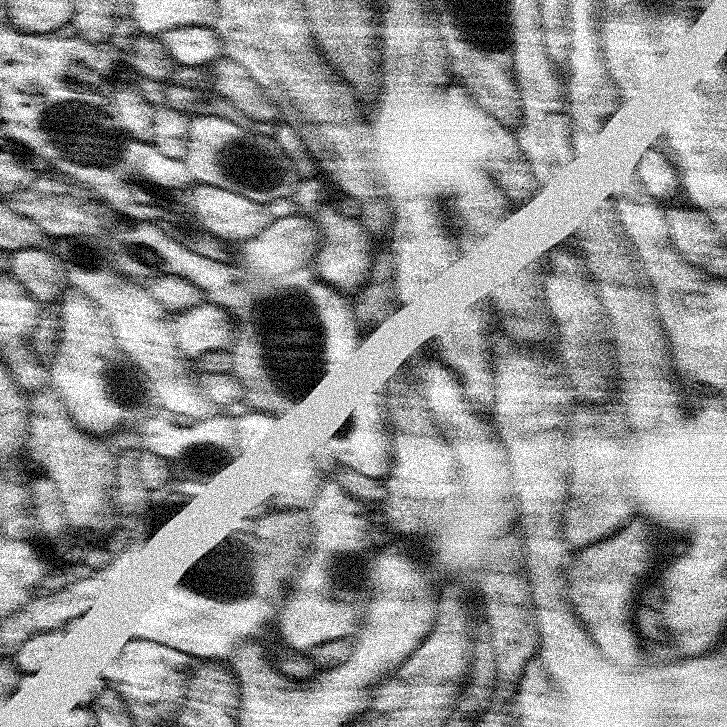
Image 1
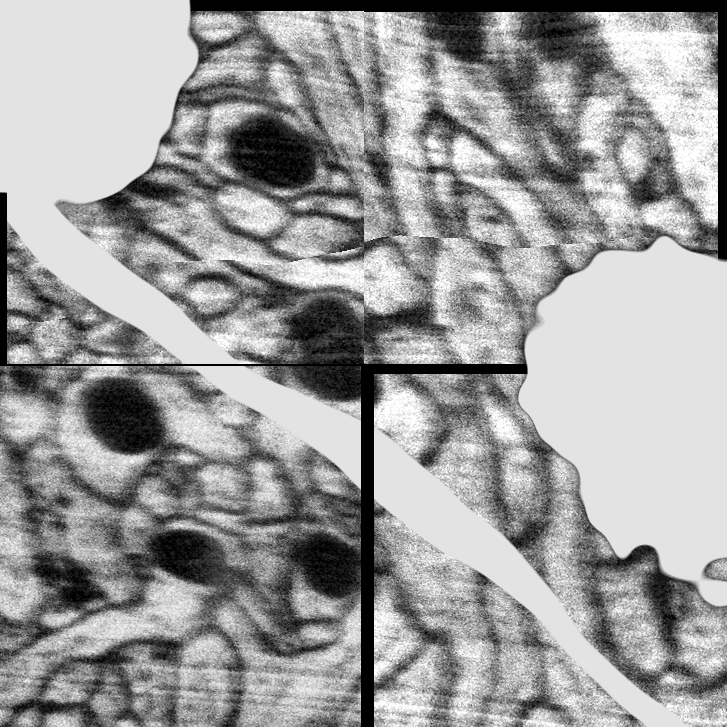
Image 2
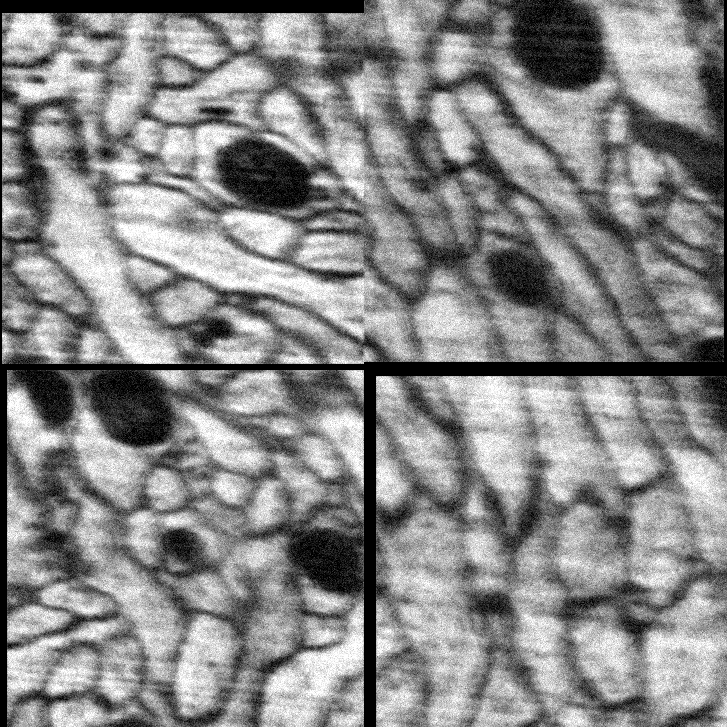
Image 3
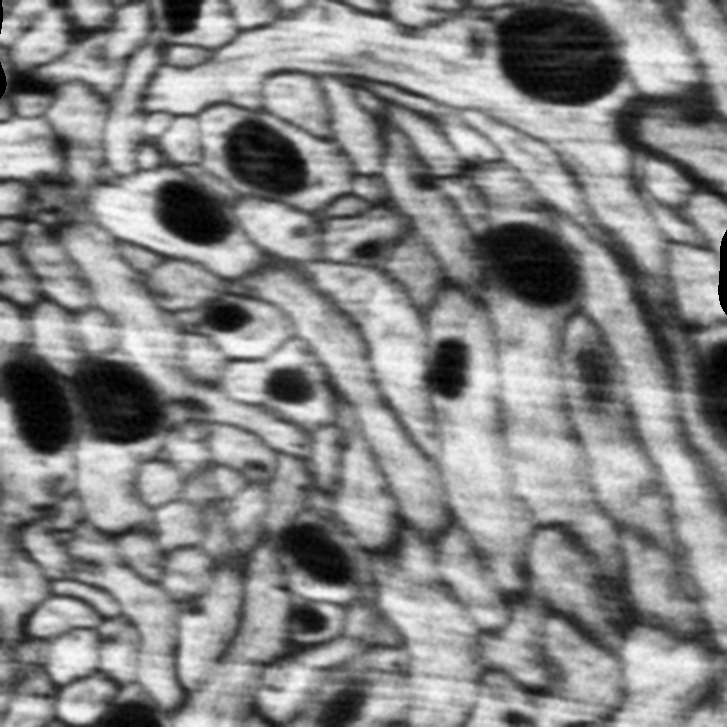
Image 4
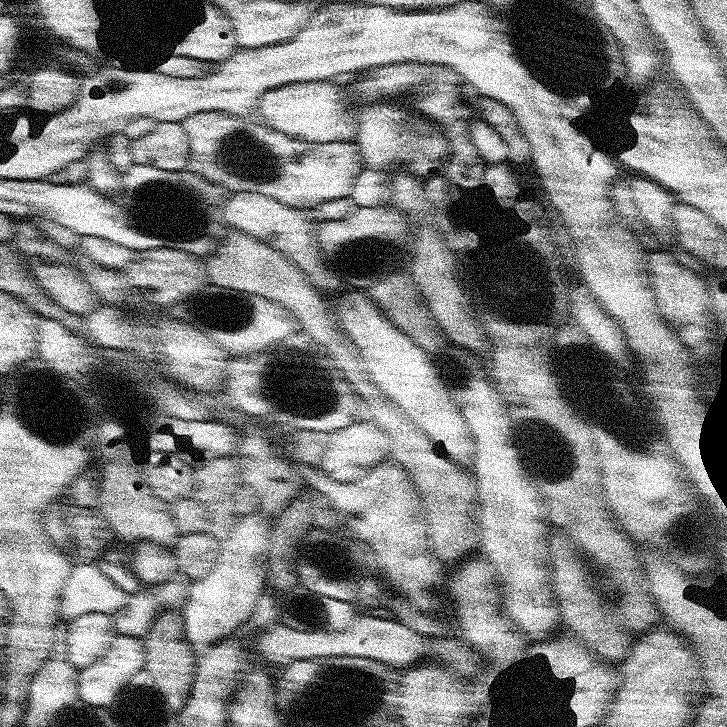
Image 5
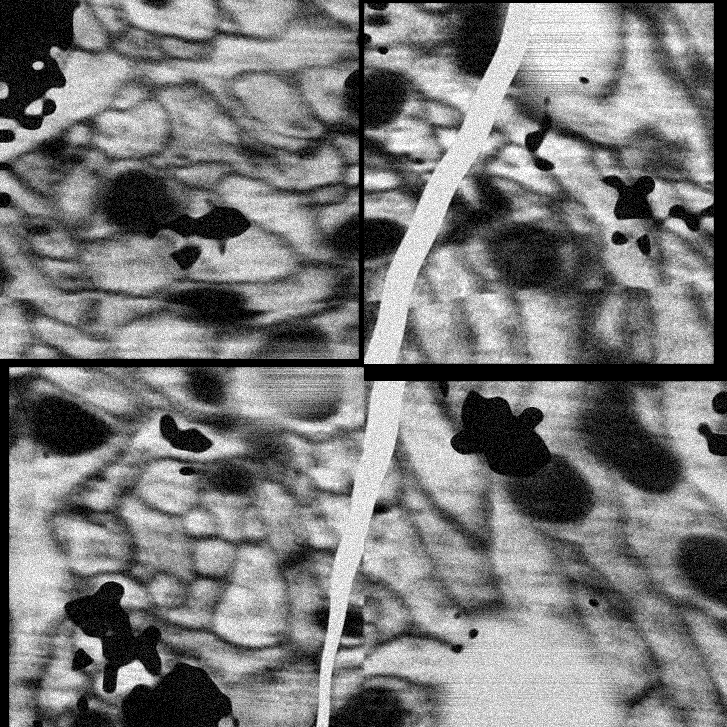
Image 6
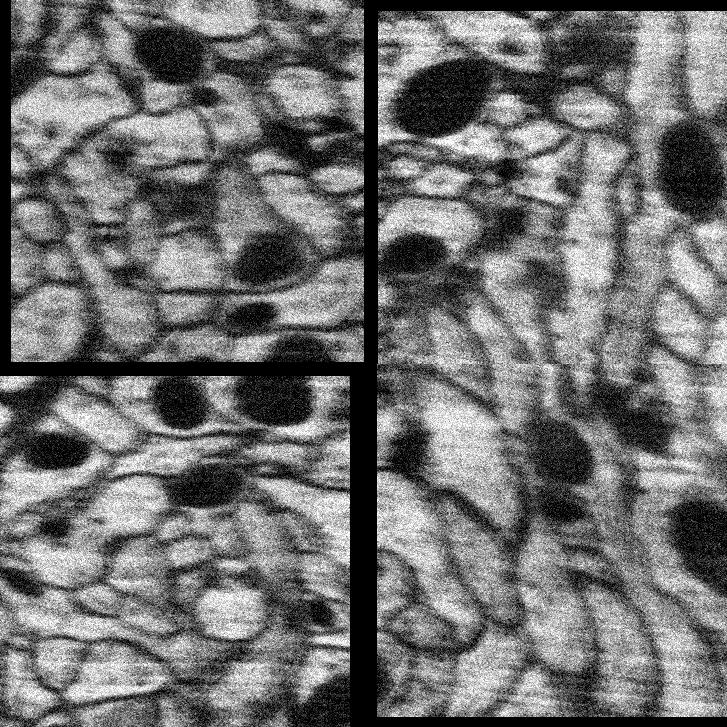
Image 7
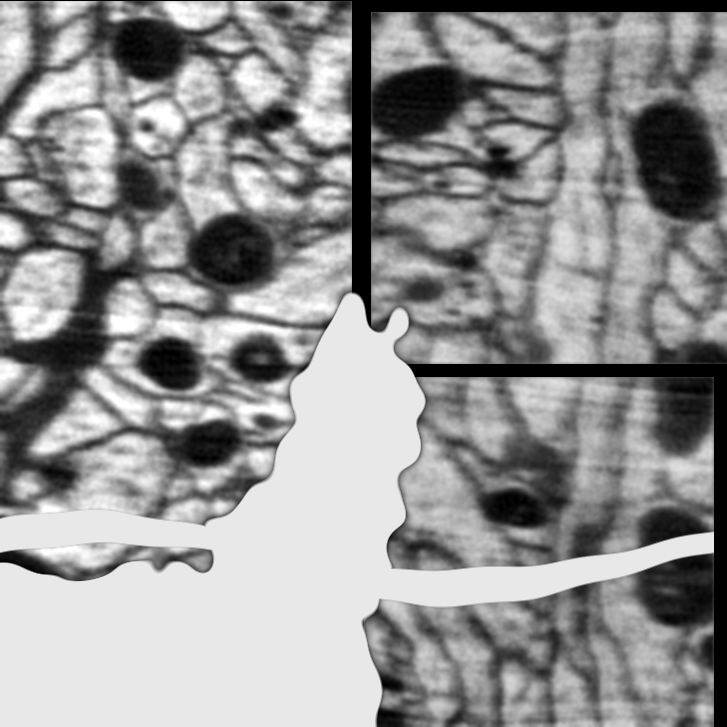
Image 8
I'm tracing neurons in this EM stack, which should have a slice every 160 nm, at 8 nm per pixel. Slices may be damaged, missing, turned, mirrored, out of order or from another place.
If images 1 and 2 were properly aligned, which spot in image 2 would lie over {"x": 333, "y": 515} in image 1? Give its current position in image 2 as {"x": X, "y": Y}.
{"x": 316, "y": 508}

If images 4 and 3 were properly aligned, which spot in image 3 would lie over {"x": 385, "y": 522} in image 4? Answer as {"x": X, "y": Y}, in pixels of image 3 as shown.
{"x": 408, "y": 533}

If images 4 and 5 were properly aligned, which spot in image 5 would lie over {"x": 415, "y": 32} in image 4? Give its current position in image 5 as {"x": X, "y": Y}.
{"x": 438, "y": 8}

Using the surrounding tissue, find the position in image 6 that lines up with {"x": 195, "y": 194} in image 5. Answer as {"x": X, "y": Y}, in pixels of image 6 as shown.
{"x": 170, "y": 182}

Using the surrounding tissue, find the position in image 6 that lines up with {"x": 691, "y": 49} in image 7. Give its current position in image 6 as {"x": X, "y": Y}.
{"x": 631, "y": 51}

